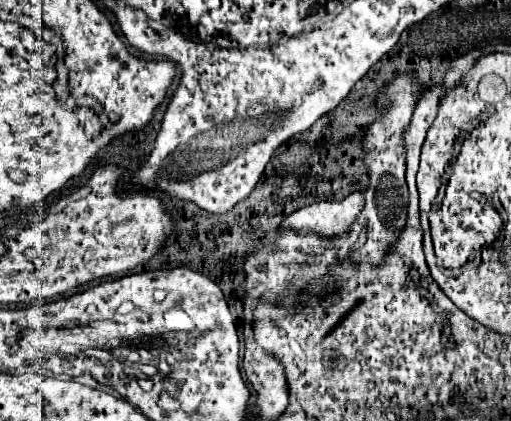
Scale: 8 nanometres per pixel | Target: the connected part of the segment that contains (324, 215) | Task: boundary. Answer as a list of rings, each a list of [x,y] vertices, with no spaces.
[[[349,195],[343,201],[313,203],[283,219],[281,229],[291,229],[299,231],[301,235],[313,235],[323,239],[339,239],[349,233],[363,207],[363,195]]]

